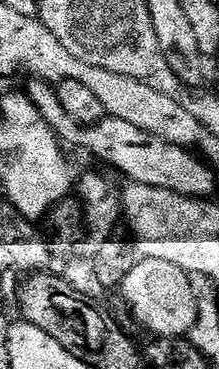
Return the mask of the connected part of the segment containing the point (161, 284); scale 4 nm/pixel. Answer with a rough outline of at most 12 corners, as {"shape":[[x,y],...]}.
{"shape":[[141,258],[118,288],[150,335],[185,338],[195,282],[176,263]]}

